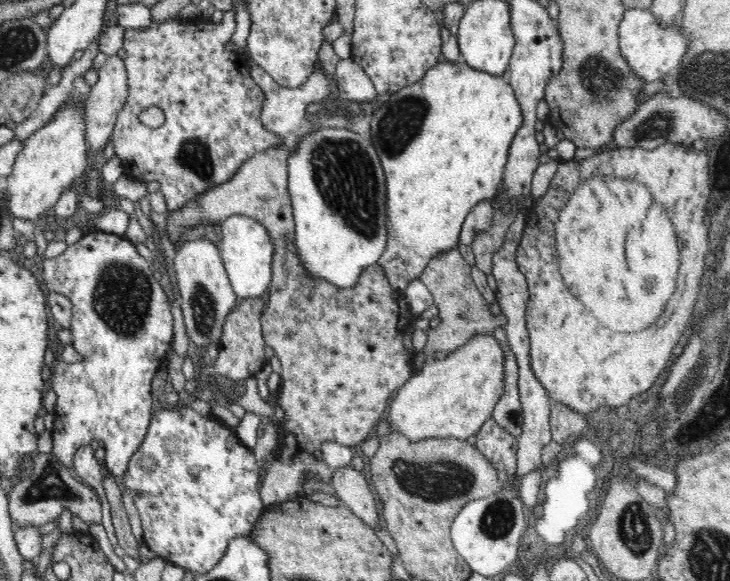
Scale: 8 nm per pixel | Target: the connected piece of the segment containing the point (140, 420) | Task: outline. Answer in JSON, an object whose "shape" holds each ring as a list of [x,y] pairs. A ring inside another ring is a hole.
{"shape":[[[86,234],[80,244],[72,244],[60,258],[48,258],[44,264],[44,288],[48,292],[64,294],[72,302],[72,340],[74,350],[82,356],[78,364],[66,364],[58,358],[52,368],[52,386],[58,396],[56,410],[50,420],[54,434],[54,456],[68,468],[82,446],[98,442],[106,450],[106,468],[116,478],[124,478],[130,458],[144,442],[152,414],[154,414],[154,392],[152,382],[164,364],[168,352],[174,346],[174,316],[168,296],[160,286],[160,278],[154,278],[156,270],[138,254],[128,238],[114,234]]]}

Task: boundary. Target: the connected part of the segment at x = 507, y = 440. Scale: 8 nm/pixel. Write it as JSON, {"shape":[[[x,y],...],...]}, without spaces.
{"shape":[[[488,418],[484,422],[484,426],[480,428],[480,432],[476,434],[476,440],[478,440],[478,450],[496,468],[496,472],[516,476],[516,472],[518,472],[518,442],[516,442],[516,438],[512,438],[492,418]]]}

